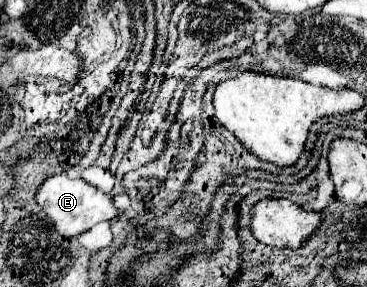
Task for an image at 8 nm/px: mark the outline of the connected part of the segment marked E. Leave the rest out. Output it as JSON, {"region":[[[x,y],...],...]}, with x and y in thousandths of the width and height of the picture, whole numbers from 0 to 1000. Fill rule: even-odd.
{"region":[[[153,606],[153,613],[131,620],[109,648],[98,704],[136,753],[142,774],[174,780],[174,801],[163,801],[163,808],[185,808],[185,822],[213,822],[223,808],[245,801],[267,774],[300,774],[300,767],[322,760],[322,725],[311,718],[300,676],[272,669],[267,655],[229,634],[223,620],[185,620],[180,606]]]}

